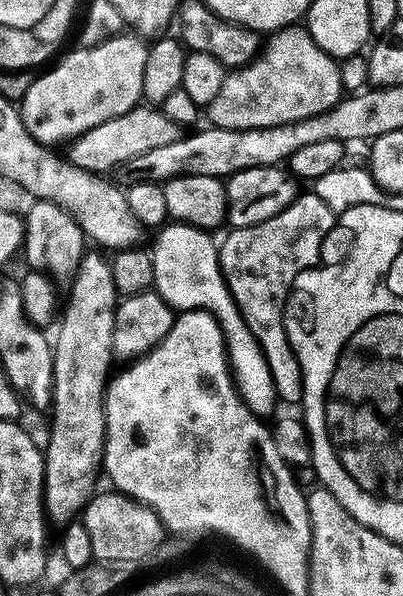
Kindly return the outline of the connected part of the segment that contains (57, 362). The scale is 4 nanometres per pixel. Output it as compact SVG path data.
M85 251L75 276L71 277L72 289L68 292L68 305L63 305L60 333L54 336L52 354L52 410L50 435L44 454L44 506L53 521L68 522L81 511L93 495L96 475L101 475L104 462L104 394L110 379L108 367L112 364L114 349L114 318L118 293L114 286L114 274L109 257L103 251Z

